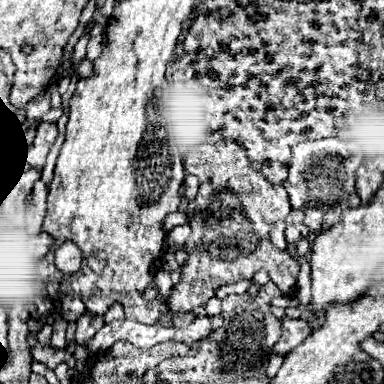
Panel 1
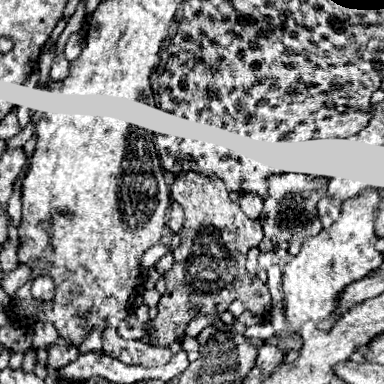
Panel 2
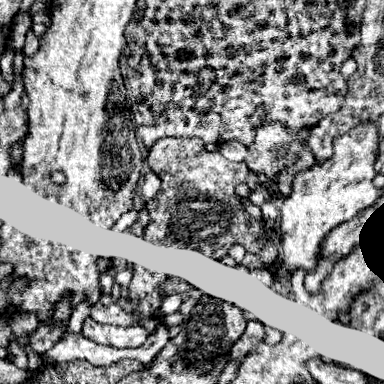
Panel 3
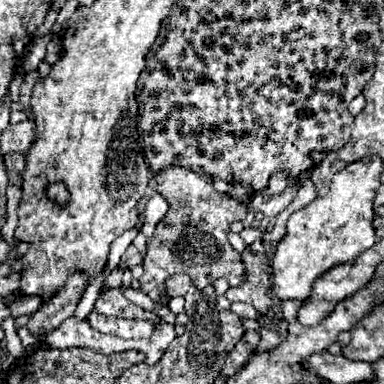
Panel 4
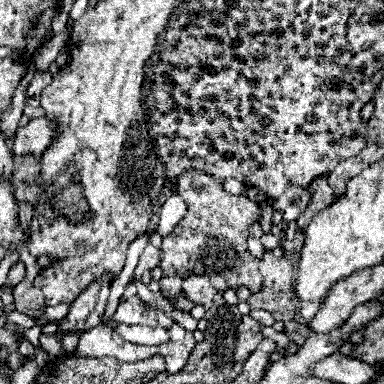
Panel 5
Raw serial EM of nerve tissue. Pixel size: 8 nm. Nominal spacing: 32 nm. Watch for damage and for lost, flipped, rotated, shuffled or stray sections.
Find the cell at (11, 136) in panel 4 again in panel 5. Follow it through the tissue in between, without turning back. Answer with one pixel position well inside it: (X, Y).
(38, 136)

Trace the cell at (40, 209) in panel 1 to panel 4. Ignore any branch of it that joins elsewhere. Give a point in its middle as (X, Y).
(0, 252)

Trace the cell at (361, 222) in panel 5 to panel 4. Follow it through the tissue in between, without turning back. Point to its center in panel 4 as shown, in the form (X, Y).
(333, 229)

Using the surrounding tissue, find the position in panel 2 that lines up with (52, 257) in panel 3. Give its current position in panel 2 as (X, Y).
(78, 263)

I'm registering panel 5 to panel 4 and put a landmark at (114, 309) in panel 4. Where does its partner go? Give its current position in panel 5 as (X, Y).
(136, 315)

